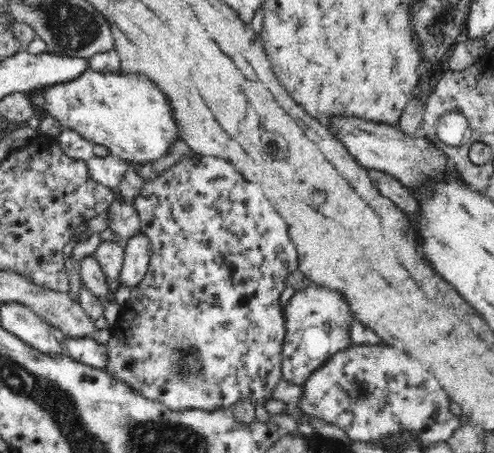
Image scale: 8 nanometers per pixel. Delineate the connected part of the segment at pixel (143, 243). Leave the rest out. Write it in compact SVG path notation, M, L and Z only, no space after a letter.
M142 233L124 240L123 244L125 246L124 257L116 284L132 289L146 275L150 246L148 246L146 236Z

